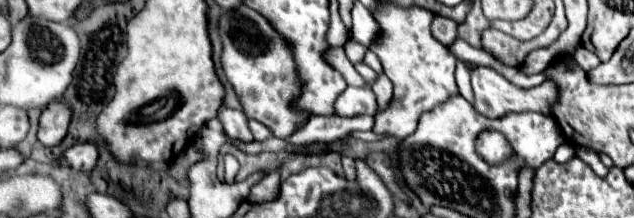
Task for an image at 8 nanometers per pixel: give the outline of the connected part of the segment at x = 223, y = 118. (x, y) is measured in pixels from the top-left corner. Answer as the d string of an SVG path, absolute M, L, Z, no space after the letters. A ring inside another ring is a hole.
M223 105L217 113L217 119L223 123L223 129L227 131L229 137L241 139L241 141L253 141L253 135L247 127L247 117L243 115L243 111L229 109Z

